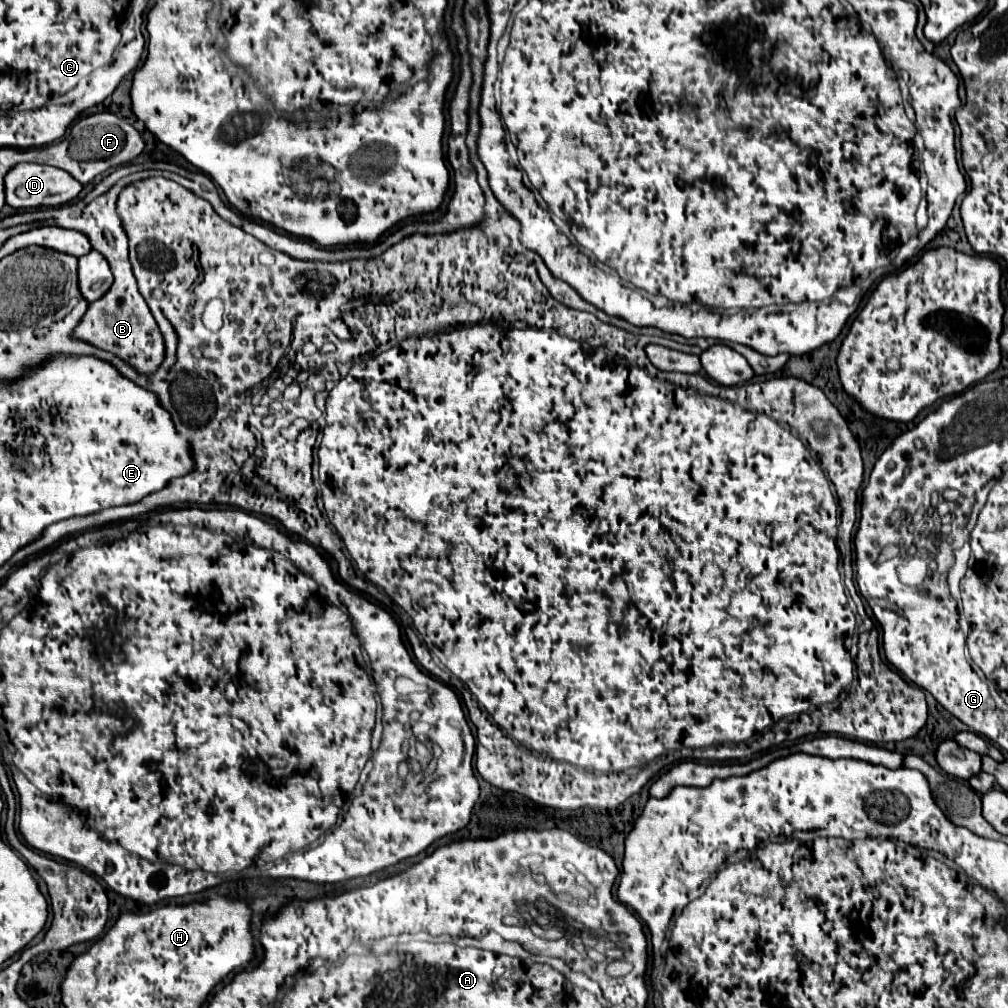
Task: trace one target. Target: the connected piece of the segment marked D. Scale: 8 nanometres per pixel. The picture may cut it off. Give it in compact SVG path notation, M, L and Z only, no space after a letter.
M19 163L5 175L5 195L7 203L15 209L39 209L39 207L57 207L73 201L81 193L79 181L75 181L63 169L39 163Z

